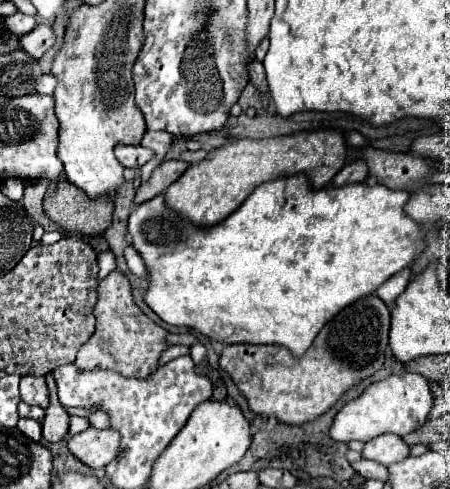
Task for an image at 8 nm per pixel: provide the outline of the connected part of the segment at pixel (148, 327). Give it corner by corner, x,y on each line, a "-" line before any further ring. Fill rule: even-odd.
114,270
100,280
98,302
92,312
96,316
96,330
78,350
78,358
74,362
78,372
114,370
122,376
148,376
150,370
158,368
162,352
170,346
166,340
168,330
158,326
136,306
132,286
122,272

